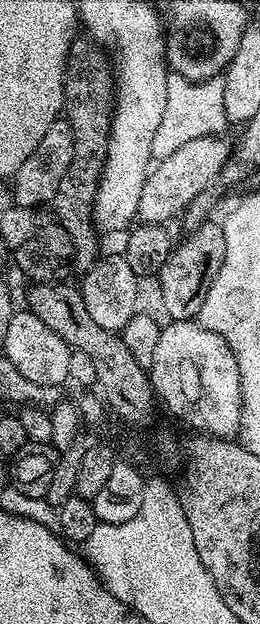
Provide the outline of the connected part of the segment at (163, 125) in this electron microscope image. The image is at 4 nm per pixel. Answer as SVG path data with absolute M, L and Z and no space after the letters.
M171 72L168 79L168 103L164 107L164 119L160 119L160 128L152 139L154 157L161 159L172 155L172 151L192 143L192 139L212 137L227 128L224 111L224 87L222 77L210 77L207 81L189 81L179 73Z

